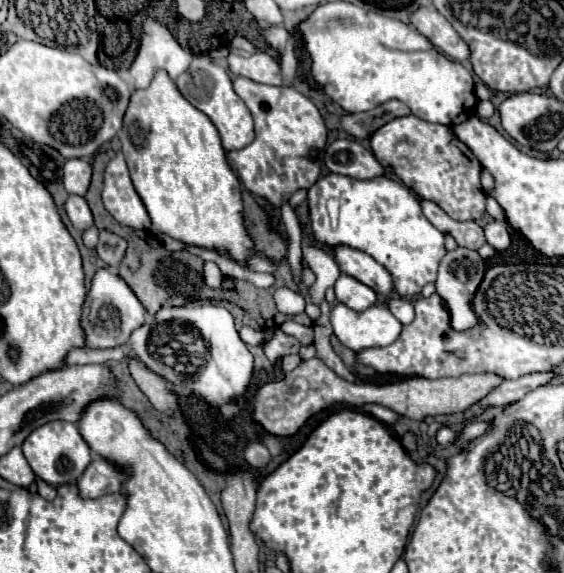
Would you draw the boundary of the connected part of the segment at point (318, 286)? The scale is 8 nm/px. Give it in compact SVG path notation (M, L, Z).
M302 240L302 252L304 252L304 260L310 266L310 270L316 274L316 284L310 286L310 296L314 300L314 304L320 304L320 300L324 298L324 292L328 286L334 286L334 282L340 276L340 268L334 262L332 256L328 256L326 250L320 250L318 246L314 246L310 240Z

